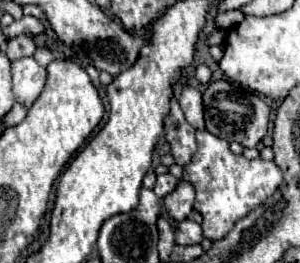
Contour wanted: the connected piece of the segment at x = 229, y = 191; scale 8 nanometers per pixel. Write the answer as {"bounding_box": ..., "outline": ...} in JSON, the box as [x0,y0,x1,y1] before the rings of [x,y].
{"bounding_box":[183,131,283,241],"outline":[[[197,131],[197,153],[191,159],[189,169],[187,165],[183,167],[183,179],[189,179],[189,183],[195,187],[197,197],[193,209],[203,215],[203,235],[211,241],[217,241],[231,231],[233,223],[261,205],[269,193],[279,189],[283,173],[273,161],[247,161],[243,155],[233,155],[225,139],[219,139],[209,131]]]}

